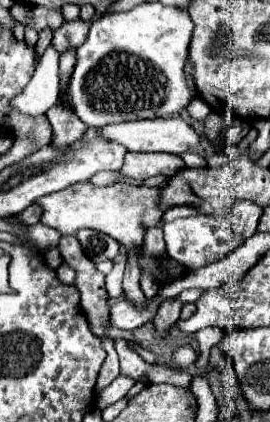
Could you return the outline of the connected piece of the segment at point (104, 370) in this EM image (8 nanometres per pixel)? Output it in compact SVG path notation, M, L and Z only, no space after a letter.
M109 337L102 338L101 341L107 353L107 357L101 367L96 382L98 392L106 388L120 374L119 358L114 348L114 341Z

